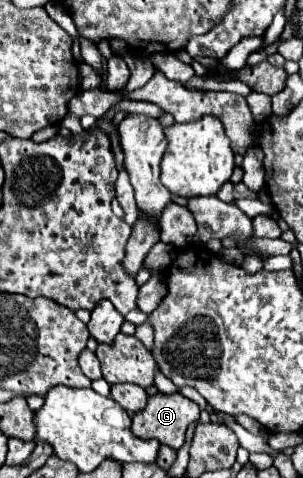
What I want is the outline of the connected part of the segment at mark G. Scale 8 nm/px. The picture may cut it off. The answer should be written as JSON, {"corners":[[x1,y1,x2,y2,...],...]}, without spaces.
{"corners":[[155,394,147,400,145,410,133,416,131,432,141,440,159,440,179,450,185,444,189,424,199,420,199,406,181,394]]}

